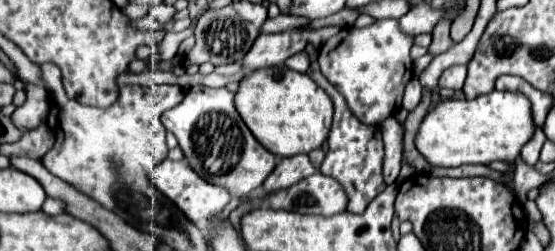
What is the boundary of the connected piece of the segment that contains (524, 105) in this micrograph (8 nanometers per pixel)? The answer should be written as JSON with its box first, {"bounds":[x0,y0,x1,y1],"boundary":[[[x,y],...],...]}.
{"bounds":[416,91,536,181],"boundary":[[[492,91],[486,95],[480,95],[476,99],[446,99],[440,105],[436,105],[422,121],[418,135],[416,135],[416,149],[426,157],[426,161],[432,167],[458,167],[464,163],[474,163],[474,165],[488,165],[492,161],[504,161],[510,165],[508,173],[502,173],[504,179],[512,181],[514,179],[514,167],[516,167],[516,157],[520,149],[534,137],[536,133],[536,123],[532,117],[532,103],[526,95],[522,93],[512,93],[512,91]]]}

